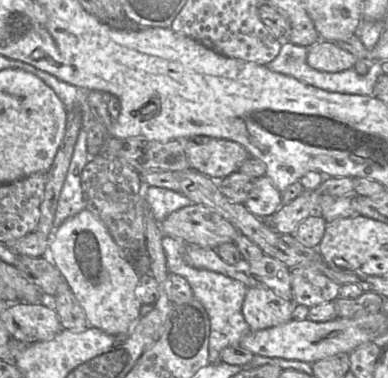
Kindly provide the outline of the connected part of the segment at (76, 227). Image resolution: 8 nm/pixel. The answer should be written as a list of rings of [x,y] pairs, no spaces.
[[[88,209],[69,217],[59,228],[54,229],[47,256],[68,283],[91,327],[110,335],[118,335],[128,332],[141,317],[140,308],[143,304],[138,298],[141,276],[135,266],[122,255],[104,223]]]

